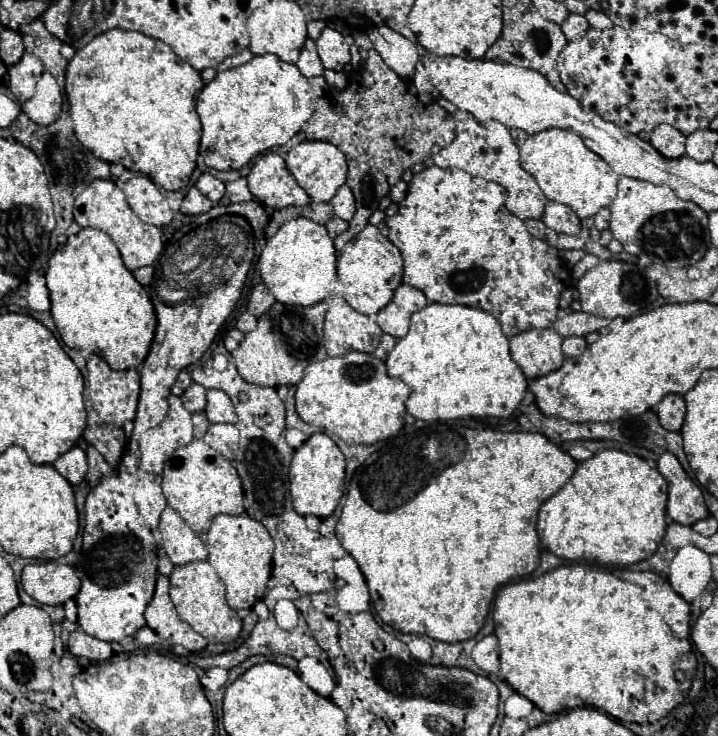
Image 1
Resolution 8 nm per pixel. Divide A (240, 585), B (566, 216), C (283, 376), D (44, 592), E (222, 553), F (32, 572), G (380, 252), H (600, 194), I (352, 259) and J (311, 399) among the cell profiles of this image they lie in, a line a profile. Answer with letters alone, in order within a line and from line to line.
A E
B
C
D F
G I
H
J

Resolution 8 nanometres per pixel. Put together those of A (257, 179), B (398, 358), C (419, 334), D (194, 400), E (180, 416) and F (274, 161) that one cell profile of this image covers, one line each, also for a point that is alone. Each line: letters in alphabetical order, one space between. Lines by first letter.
A F
B C
D
E

